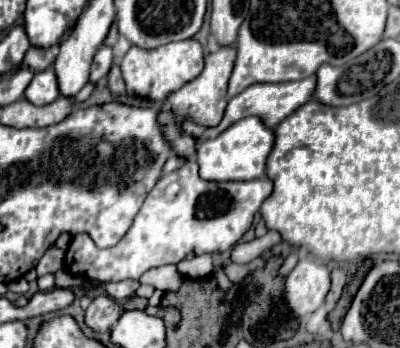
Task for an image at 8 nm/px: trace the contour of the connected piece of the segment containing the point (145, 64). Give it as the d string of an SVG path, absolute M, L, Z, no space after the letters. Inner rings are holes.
M195 38L169 42L153 50L133 46L121 60L121 72L127 84L127 94L149 98L155 104L161 104L167 98L167 94L179 90L189 80L197 78L201 70L203 70L203 48Z

